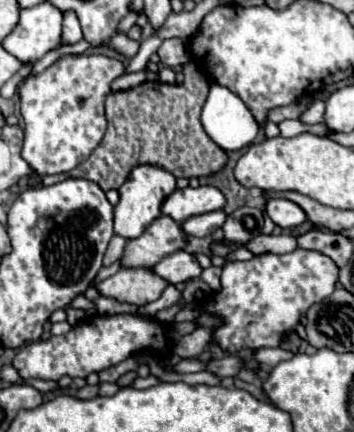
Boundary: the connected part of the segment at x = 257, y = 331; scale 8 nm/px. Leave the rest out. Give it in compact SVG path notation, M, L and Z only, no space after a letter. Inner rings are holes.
M296 249L286 255L264 253L250 261L226 263L220 279L220 291L214 291L210 301L204 305L210 315L224 321L214 329L212 339L232 355L246 347L280 347L280 341L298 327L306 311L314 303L320 303L326 295L334 293L336 281L336 263L322 253L306 249Z

